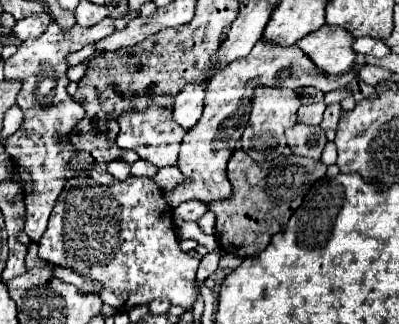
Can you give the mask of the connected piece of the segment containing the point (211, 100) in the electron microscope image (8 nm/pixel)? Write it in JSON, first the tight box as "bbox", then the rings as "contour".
{"bbox":[166,39,358,208],"contour":[[[260,39],[250,57],[242,57],[234,61],[234,65],[228,65],[222,73],[216,73],[210,77],[206,87],[206,99],[204,99],[204,113],[200,121],[184,135],[180,143],[178,153],[178,169],[188,179],[186,183],[180,183],[172,191],[166,191],[166,201],[174,208],[182,201],[198,199],[204,205],[210,205],[214,201],[226,201],[232,197],[232,185],[226,177],[226,163],[236,149],[236,141],[240,139],[246,125],[244,113],[240,111],[242,101],[250,101],[254,85],[268,85],[268,87],[286,87],[286,89],[300,89],[300,87],[316,87],[320,91],[332,91],[347,85],[355,79],[358,70],[342,75],[326,75],[322,69],[318,69],[302,49],[296,45],[278,45],[274,41]]]}

